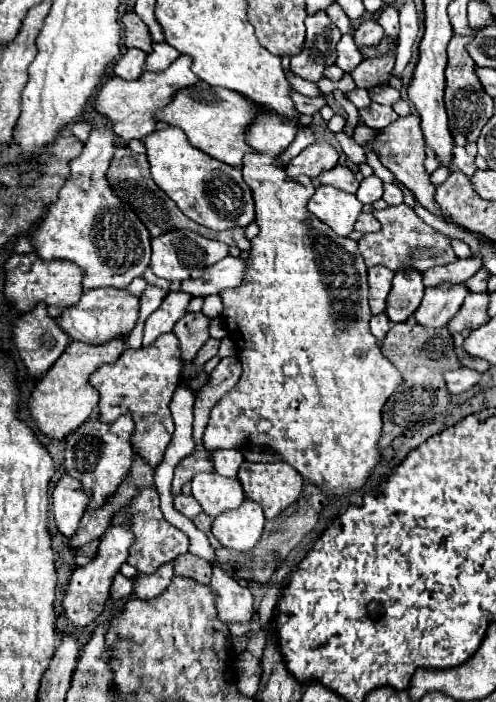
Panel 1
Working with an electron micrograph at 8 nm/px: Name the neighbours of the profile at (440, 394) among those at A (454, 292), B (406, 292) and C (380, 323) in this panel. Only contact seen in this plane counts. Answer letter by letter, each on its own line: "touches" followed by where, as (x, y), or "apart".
A: touches (426, 326)
B: touches (402, 322)
C: touches (386, 334)

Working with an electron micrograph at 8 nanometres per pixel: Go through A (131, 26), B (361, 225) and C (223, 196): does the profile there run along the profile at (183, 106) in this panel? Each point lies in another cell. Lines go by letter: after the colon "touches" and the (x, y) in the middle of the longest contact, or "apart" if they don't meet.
A: apart
B: apart
C: touches (201, 150)

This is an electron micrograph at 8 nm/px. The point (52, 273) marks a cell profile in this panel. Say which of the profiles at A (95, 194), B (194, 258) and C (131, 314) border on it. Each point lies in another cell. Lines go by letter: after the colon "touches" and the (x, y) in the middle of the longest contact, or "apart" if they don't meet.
A: touches (65, 260)
B: apart
C: touches (70, 306)

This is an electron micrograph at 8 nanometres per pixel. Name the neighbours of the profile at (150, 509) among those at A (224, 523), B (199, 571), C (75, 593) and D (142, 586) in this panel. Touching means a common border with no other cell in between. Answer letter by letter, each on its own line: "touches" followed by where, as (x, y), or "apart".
A: apart
B: touches (179, 554)
C: touches (131, 532)
D: touches (156, 570)

